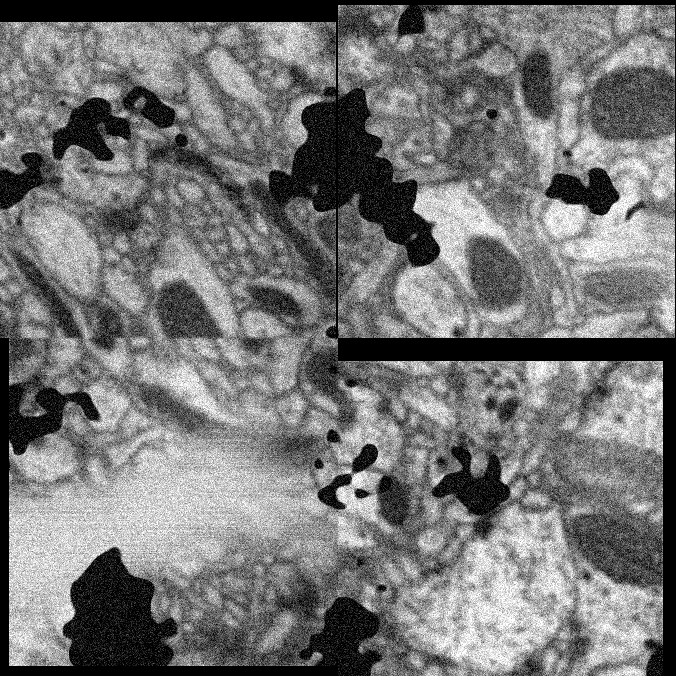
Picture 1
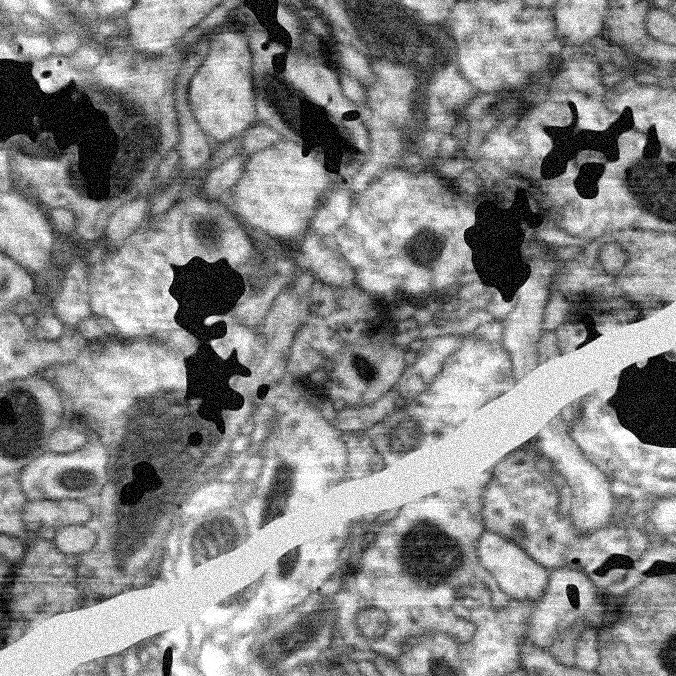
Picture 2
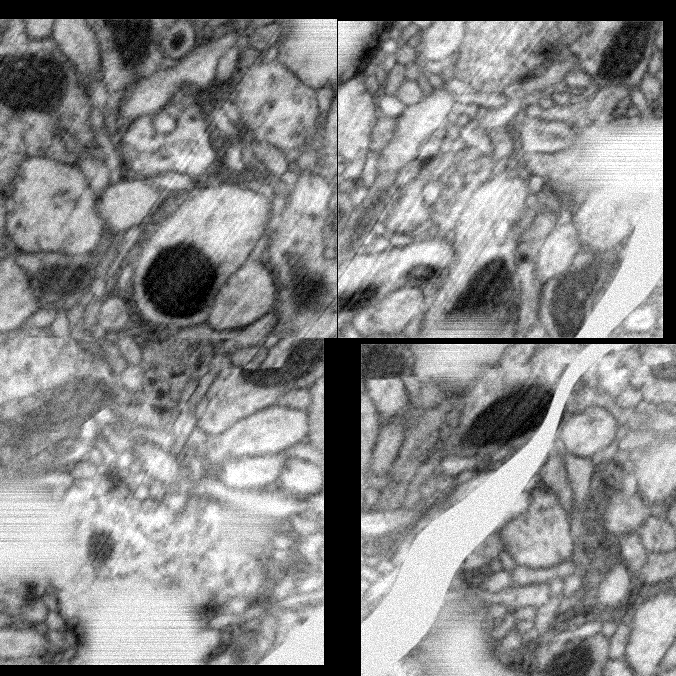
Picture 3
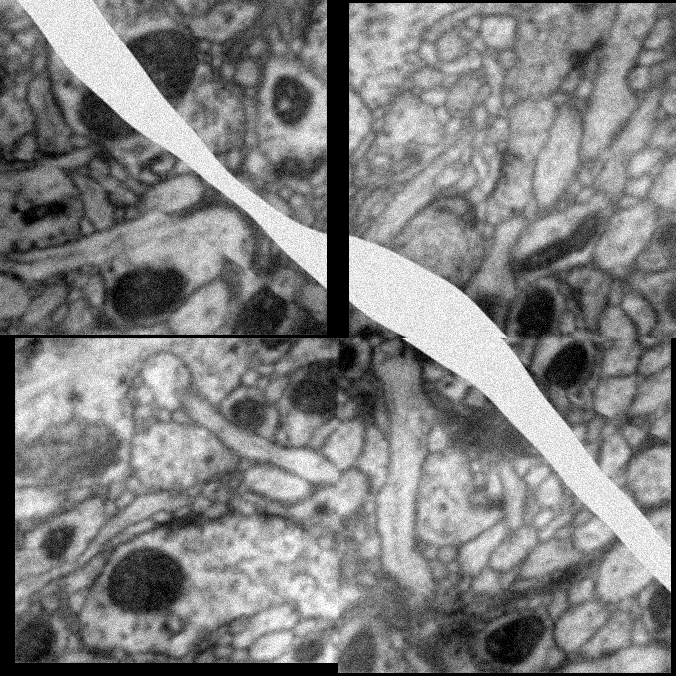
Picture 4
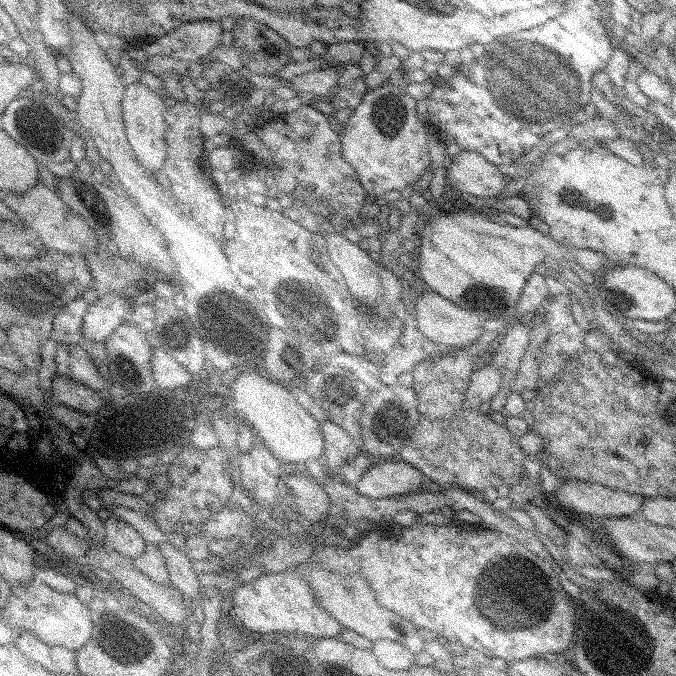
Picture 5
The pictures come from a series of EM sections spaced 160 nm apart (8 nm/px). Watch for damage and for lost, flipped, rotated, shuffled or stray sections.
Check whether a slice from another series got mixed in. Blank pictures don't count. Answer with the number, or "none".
2

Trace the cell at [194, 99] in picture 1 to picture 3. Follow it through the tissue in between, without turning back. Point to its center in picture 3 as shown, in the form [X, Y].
[419, 120]

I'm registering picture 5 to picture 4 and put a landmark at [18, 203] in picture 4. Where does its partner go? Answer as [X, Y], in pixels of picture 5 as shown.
[618, 199]

